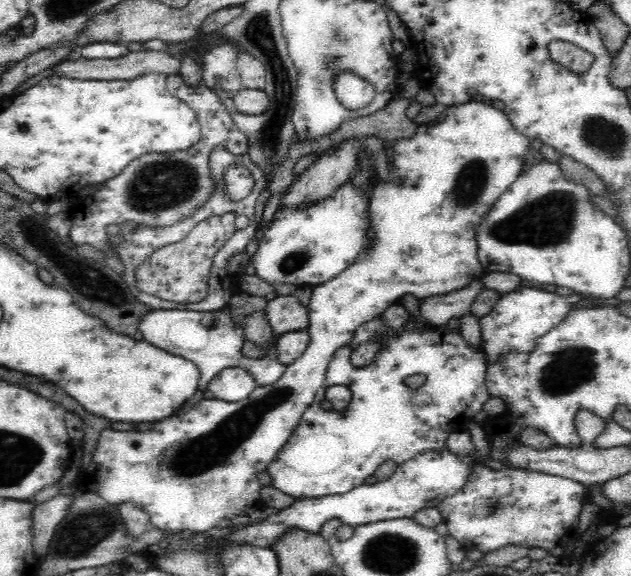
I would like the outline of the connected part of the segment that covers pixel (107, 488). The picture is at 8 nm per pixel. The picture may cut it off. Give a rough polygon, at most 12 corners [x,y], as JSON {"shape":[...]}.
{"shape":[[468,101],[394,141],[372,246],[240,402],[103,430],[77,480],[160,531],[264,508],[257,474],[389,306],[481,279],[528,137]]}

